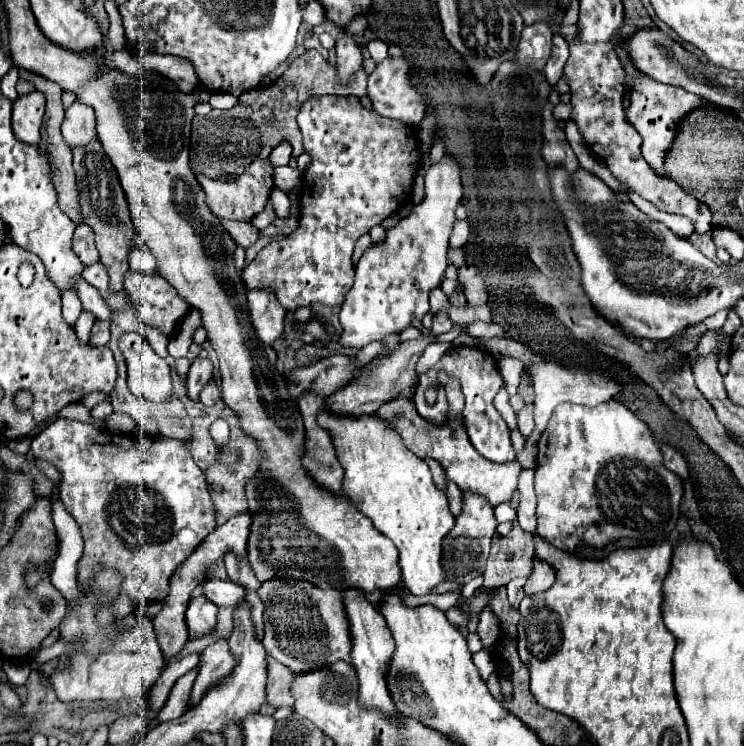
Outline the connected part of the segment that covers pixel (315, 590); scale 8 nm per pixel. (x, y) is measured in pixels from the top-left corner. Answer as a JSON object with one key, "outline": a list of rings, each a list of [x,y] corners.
{"outline":[[[270,579],[258,587],[264,603],[264,647],[270,657],[290,667],[294,673],[328,667],[342,659],[350,661],[350,631],[336,589],[320,589],[310,581]]]}

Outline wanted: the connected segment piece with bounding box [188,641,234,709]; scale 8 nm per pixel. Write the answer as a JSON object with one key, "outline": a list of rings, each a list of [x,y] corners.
{"outline":[[[218,641],[214,645],[206,647],[198,661],[198,675],[196,675],[194,687],[190,691],[188,709],[196,707],[200,703],[200,699],[204,697],[204,693],[212,687],[212,683],[222,679],[226,675],[226,671],[230,671],[230,667],[234,667],[234,657],[230,655],[226,641]]]}

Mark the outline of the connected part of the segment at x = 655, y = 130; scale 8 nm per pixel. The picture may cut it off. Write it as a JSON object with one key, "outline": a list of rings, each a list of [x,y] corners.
{"outline":[[[640,75],[638,79],[634,79],[632,89],[630,89],[630,99],[632,105],[626,111],[626,117],[630,119],[630,123],[634,123],[636,131],[642,135],[642,155],[648,159],[650,167],[654,167],[656,171],[664,171],[664,155],[670,149],[670,145],[674,143],[674,131],[678,121],[694,107],[704,105],[706,101],[700,99],[694,93],[682,91],[680,87],[672,87],[672,85],[664,85],[654,81],[652,77]]]}

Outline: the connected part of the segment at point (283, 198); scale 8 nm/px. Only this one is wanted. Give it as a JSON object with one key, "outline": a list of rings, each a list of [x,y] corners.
{"outline":[[[274,189],[272,195],[270,195],[272,203],[274,203],[274,209],[278,213],[278,217],[288,217],[288,209],[290,209],[290,197],[288,193],[280,191],[280,189]]]}

